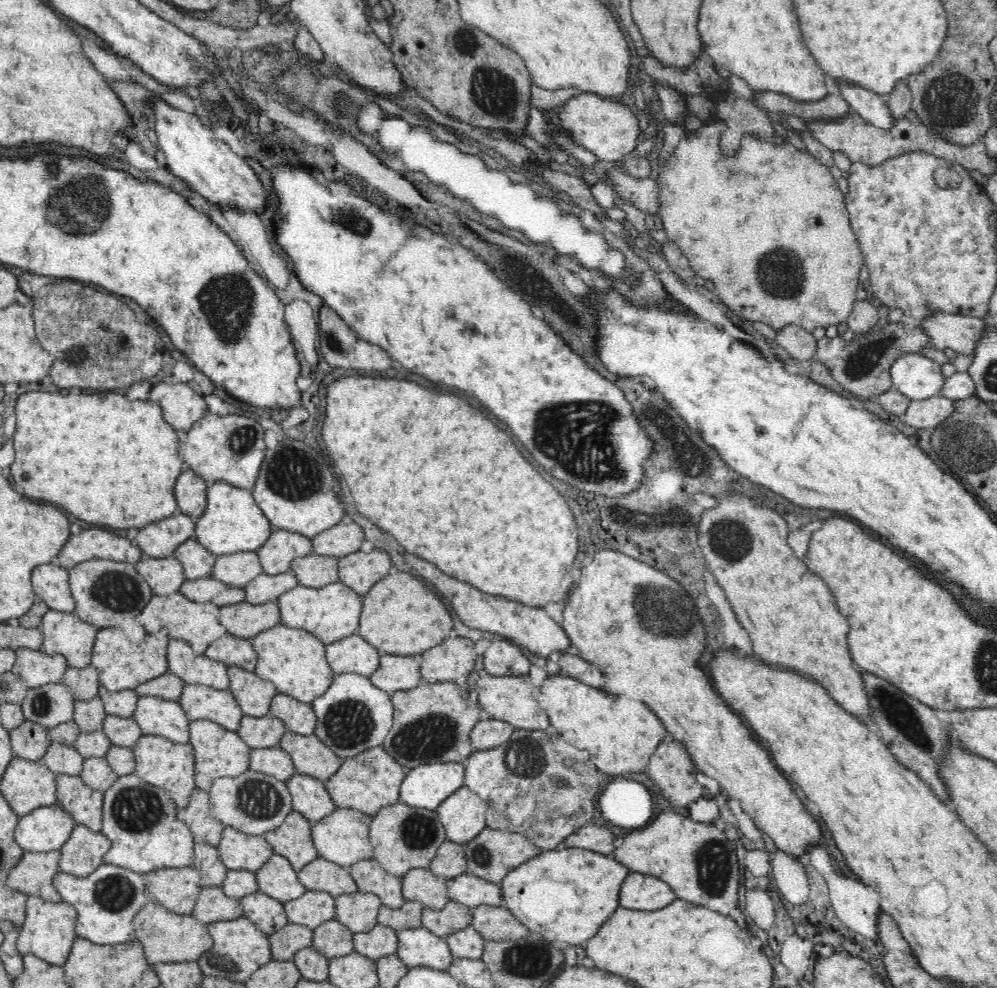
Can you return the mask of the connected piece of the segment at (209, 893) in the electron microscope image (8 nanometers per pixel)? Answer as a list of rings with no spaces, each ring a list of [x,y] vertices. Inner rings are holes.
[[[203,885],[195,899],[192,915],[203,925],[243,916],[239,908],[239,899],[224,894],[222,887]]]

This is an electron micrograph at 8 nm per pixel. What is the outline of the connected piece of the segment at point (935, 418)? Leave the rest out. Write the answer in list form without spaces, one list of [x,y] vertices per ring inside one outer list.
[[[941,394],[911,401],[900,419],[912,428],[936,428],[954,412],[954,400]]]

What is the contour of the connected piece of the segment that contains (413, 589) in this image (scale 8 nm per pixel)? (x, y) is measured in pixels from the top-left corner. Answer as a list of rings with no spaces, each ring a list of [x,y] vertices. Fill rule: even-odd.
[[[402,571],[392,572],[374,583],[362,596],[358,631],[375,649],[384,654],[418,657],[423,651],[438,646],[454,626],[450,612],[442,600],[428,590],[418,578]]]

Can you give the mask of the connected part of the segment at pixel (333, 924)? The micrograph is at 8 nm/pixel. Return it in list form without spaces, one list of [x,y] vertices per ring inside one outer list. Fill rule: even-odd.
[[[335,918],[312,929],[313,947],[327,959],[346,956],[354,951],[353,933]]]

